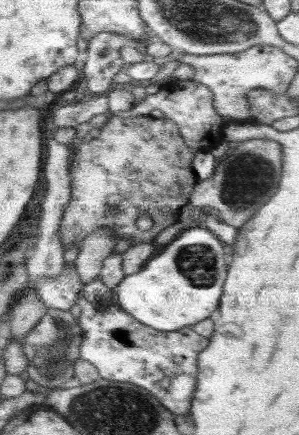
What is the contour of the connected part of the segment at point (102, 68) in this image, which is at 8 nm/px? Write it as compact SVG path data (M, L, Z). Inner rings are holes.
M98 32L96 36L92 36L89 39L88 49L86 49L86 65L84 65L84 75L88 78L86 83L91 95L106 94L111 89L113 78L126 67L125 62L121 59L121 50L126 45L135 48L139 45L139 41L136 38L130 38L124 34L116 34L114 32Z

